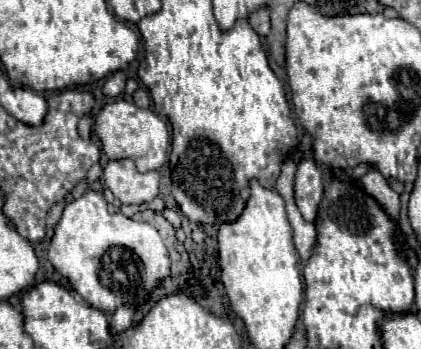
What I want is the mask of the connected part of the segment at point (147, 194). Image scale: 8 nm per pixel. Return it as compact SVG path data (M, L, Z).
M132 159L108 161L104 167L104 185L114 193L122 205L140 205L158 197L160 173L148 171L140 173Z

